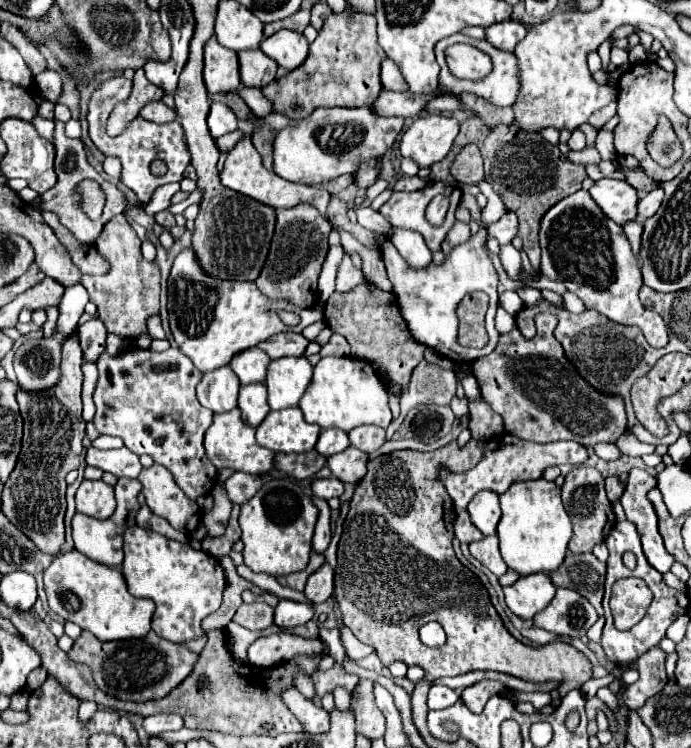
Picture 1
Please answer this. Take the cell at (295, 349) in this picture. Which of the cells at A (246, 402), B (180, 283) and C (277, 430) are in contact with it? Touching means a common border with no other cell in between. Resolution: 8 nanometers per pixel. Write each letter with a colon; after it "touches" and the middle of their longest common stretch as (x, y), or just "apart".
A: apart
B: touches (278, 333)
C: apart

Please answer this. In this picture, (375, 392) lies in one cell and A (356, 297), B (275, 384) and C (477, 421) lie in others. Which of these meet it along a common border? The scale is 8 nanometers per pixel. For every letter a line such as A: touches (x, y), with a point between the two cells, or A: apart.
A: touches (371, 363)
B: touches (306, 387)
C: apart

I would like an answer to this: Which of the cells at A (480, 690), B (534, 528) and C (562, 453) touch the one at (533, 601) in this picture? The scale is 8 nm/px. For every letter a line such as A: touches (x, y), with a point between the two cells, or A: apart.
A: apart
B: touches (535, 573)
C: apart

